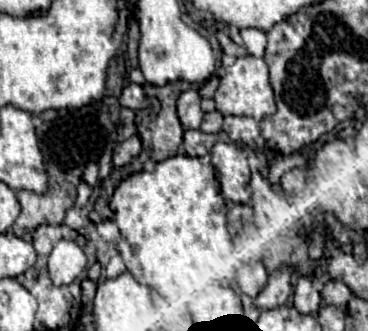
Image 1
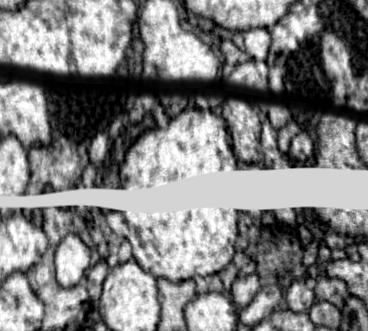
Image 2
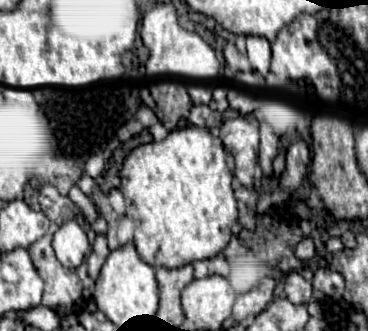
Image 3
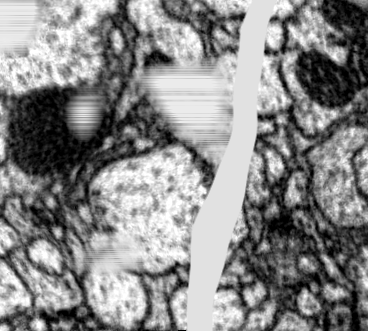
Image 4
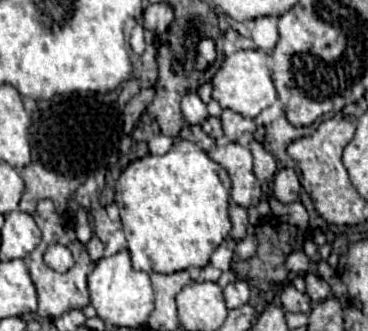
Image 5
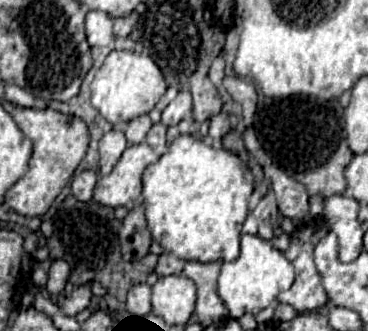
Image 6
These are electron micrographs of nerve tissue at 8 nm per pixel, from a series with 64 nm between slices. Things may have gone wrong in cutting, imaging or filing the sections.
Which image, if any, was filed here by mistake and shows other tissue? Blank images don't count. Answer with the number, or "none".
none

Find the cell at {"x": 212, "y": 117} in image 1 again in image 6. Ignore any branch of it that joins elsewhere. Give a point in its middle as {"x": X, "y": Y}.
{"x": 156, "y": 137}

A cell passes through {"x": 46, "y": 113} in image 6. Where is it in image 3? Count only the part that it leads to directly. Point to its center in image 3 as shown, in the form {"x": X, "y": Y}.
{"x": 334, "y": 170}

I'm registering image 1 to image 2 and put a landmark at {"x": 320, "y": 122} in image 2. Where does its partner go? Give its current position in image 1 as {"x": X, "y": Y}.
{"x": 309, "y": 158}

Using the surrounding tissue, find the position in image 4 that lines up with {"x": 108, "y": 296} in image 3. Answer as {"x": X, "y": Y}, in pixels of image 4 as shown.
{"x": 102, "y": 304}

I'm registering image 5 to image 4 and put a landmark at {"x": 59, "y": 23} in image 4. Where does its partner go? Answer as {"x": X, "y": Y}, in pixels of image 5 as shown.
{"x": 88, "y": 27}

